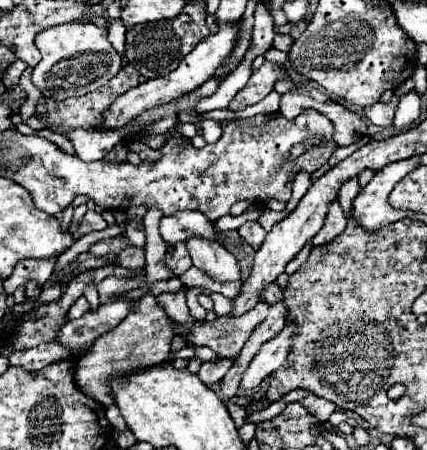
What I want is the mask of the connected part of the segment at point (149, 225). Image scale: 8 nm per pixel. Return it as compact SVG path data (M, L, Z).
M147 209L147 215L143 219L147 245L145 245L145 285L153 285L157 281L167 281L173 277L173 271L165 263L167 255L167 243L159 235L159 221L163 213L159 209Z

